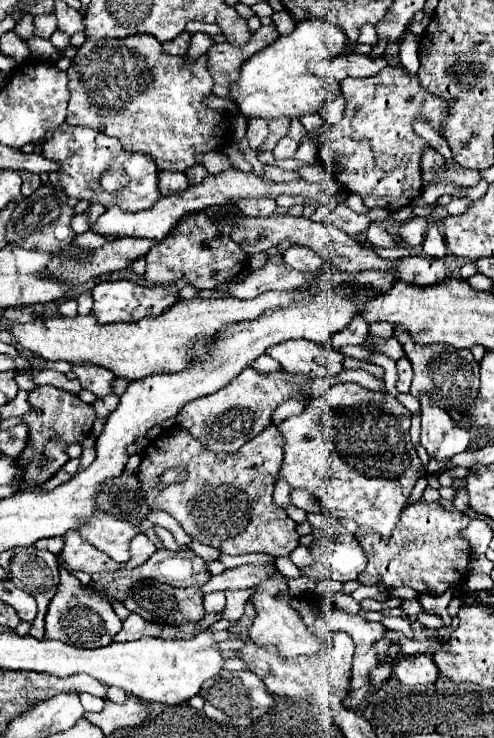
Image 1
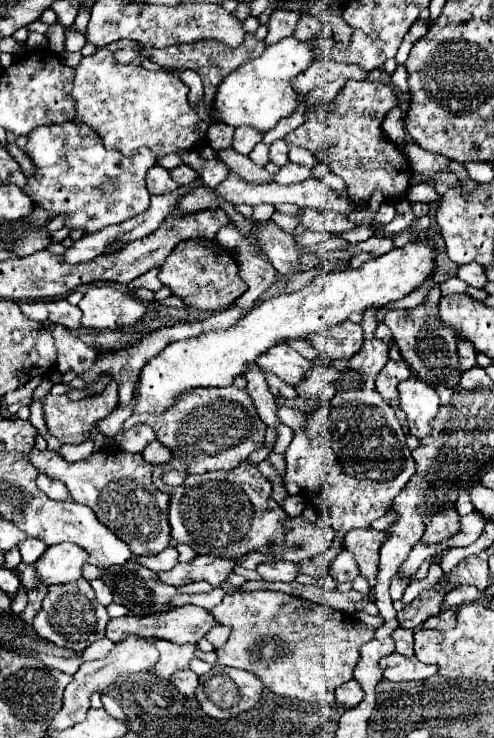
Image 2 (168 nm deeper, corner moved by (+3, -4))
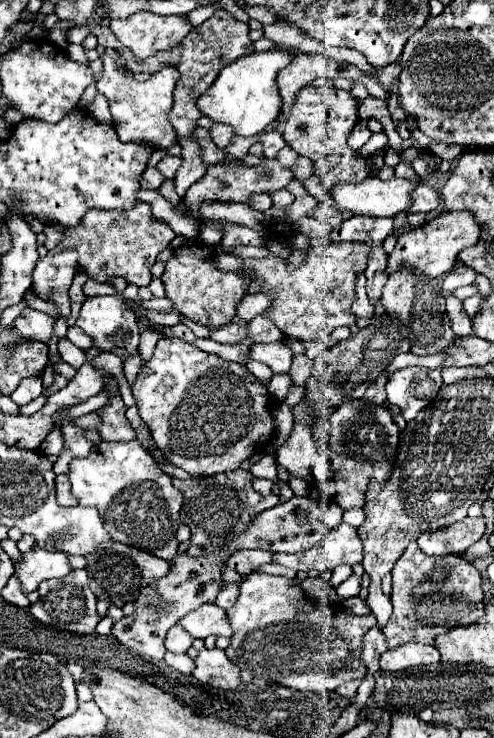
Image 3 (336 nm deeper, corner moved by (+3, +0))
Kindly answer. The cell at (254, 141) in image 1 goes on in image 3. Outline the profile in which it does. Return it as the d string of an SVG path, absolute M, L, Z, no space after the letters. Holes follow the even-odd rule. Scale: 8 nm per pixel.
M214 123L214 127L210 129L210 133L212 133L214 143L216 143L218 147L222 147L222 149L232 143L232 137L236 137L236 135L234 135L234 129L232 129L230 125L222 125L222 123Z

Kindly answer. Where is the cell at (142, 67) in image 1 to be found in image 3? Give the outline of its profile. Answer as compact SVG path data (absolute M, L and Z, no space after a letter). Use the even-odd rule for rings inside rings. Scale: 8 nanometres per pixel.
M110 53L100 55L100 61L102 61L104 69L100 73L100 79L96 79L96 89L110 103L110 113L114 119L114 129L118 133L118 139L122 139L122 143L144 141L144 143L152 145L154 149L168 149L168 147L176 145L178 141L176 141L174 129L168 121L168 115L170 115L170 107L174 103L172 91L178 81L178 71L174 67L164 67L164 69L152 73L148 81L140 83L133 77L128 77Z

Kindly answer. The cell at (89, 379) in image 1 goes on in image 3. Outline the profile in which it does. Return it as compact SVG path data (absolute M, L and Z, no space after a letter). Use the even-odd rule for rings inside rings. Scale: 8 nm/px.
M28 309L24 311L16 321L14 321L16 331L30 341L42 341L42 343L50 343L52 335L54 335L54 319L48 317L46 313Z

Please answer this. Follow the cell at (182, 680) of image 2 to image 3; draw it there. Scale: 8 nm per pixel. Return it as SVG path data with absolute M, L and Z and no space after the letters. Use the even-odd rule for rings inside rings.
M166 651L164 661L166 661L172 669L176 669L176 671L180 671L180 673L184 673L184 675L190 675L190 673L194 671L194 661L192 661L186 653L182 653L182 655L174 655L174 653Z

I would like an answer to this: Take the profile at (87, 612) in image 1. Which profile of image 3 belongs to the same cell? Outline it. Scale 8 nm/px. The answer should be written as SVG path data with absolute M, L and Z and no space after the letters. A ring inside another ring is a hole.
M74 569L66 577L44 581L38 593L44 599L38 599L30 607L30 613L48 627L54 627L58 631L70 631L76 635L92 635L98 621L102 619L96 611L96 595L88 585L88 573L84 569Z

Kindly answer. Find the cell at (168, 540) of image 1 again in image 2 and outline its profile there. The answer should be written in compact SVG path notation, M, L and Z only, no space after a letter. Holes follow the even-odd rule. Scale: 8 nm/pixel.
M74 543L50 545L42 559L34 563L36 575L44 585L70 583L82 577L82 565L86 563L86 553Z

